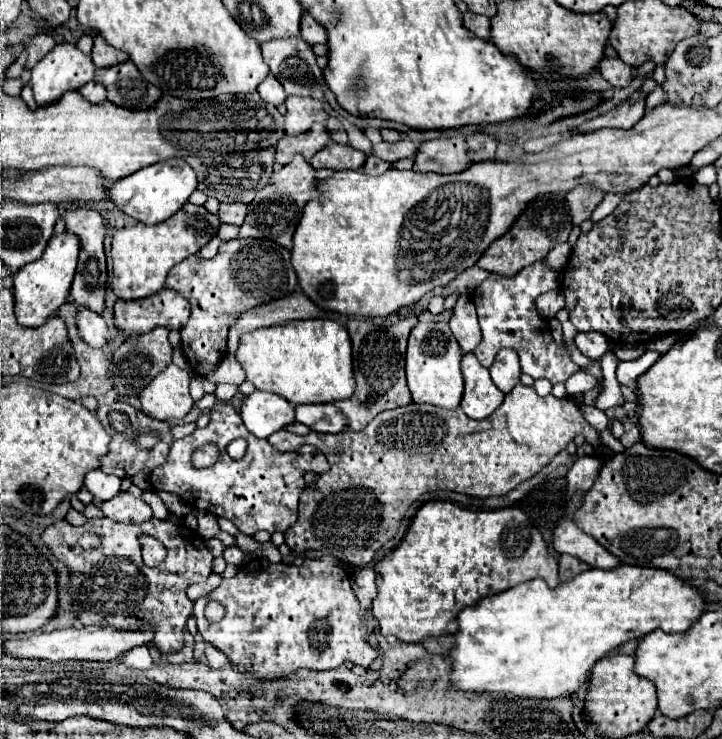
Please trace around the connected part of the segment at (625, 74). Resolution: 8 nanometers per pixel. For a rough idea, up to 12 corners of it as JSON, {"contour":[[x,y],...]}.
{"contour":[[604,58],[598,70],[616,88],[632,82],[632,66]]}

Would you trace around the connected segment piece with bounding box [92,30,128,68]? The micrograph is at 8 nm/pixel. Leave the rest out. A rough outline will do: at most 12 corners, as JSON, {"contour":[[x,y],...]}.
{"contour":[[92,30],[92,62],[110,68],[128,60],[128,54],[104,42]]}

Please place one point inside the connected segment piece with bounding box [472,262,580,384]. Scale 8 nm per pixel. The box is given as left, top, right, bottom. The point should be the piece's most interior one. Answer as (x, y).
(506, 307)

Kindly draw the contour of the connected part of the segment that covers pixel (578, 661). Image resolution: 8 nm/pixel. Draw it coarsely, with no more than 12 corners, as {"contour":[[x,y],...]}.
{"contour":[[658,568],[534,578],[458,614],[450,684],[572,696],[594,664],[700,618]]}

